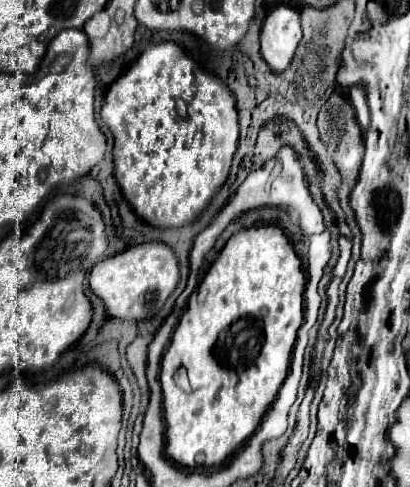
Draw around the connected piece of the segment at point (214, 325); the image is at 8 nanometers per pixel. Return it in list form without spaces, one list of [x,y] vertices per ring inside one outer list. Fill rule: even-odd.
[[[278,225],[248,227],[234,233],[210,271],[190,295],[188,307],[172,335],[162,357],[162,395],[166,419],[166,453],[184,467],[220,465],[234,449],[238,449],[258,427],[262,415],[274,401],[280,385],[288,375],[290,351],[296,331],[304,319],[304,285],[306,275],[300,259]],[[176,365],[186,365],[194,393],[186,395],[172,383]]]

